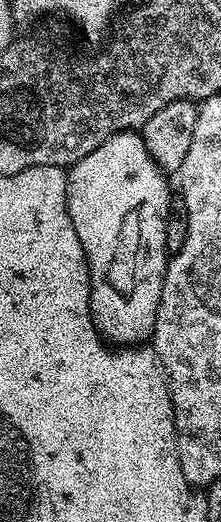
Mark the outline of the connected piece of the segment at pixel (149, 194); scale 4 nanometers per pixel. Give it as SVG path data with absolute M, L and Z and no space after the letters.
M139 132L115 133L110 139L106 139L90 155L86 155L78 163L74 163L68 170L68 182L66 183L66 207L70 215L70 223L74 223L74 231L78 231L78 243L82 243L82 251L86 255L88 273L90 274L90 311L96 324L96 330L105 341L116 347L135 347L147 342L154 331L154 323L158 315L158 303L162 299L162 283L164 273L168 270L170 254L166 247L166 223L170 216L168 210L168 181L163 169L154 163L152 153L146 151L146 143Z

